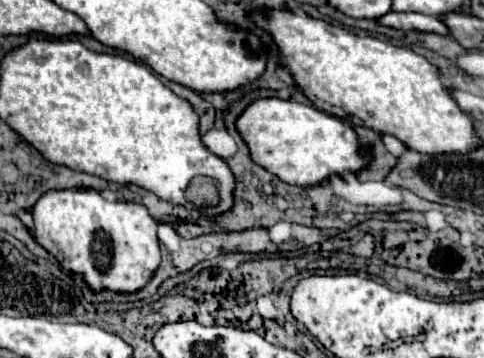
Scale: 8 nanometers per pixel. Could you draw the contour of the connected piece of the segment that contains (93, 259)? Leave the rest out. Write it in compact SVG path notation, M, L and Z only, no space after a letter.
M64 189L52 191L40 197L40 201L32 209L34 215L34 239L54 257L64 257L62 267L82 275L84 283L92 291L110 289L116 293L136 293L140 291L154 275L160 265L160 241L158 241L158 221L138 203L120 203L106 201L94 189Z

